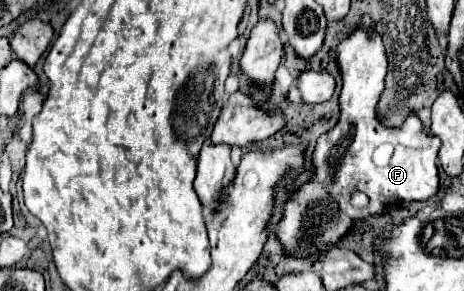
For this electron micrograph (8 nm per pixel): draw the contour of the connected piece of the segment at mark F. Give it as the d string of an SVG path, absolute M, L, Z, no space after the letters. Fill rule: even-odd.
M364 17L360 27L336 51L343 82L338 99L340 119L328 133L320 135L312 155L312 179L288 195L282 219L274 229L288 257L322 253L330 245L336 245L352 229L356 219L376 215L400 201L430 199L440 189L436 167L440 139L430 137L416 115L408 117L398 129L388 129L377 118L376 105L386 73L386 51L372 21ZM356 189L370 197L366 209L354 209L350 205L350 193Z

